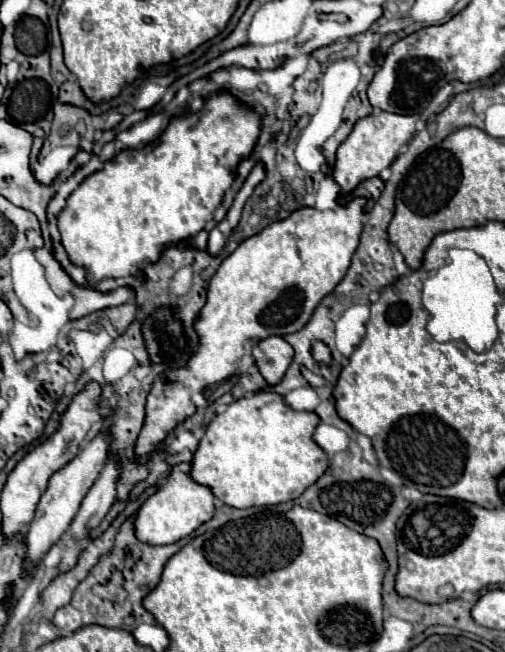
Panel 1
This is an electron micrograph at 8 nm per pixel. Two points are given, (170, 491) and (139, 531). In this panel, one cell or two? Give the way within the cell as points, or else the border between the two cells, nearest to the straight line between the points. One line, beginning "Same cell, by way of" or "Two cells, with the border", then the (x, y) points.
Same cell, by way of (143, 514)

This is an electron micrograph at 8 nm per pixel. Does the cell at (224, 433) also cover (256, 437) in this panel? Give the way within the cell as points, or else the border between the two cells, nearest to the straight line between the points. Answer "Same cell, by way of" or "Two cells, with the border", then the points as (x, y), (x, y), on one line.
Same cell, by way of (240, 429)

